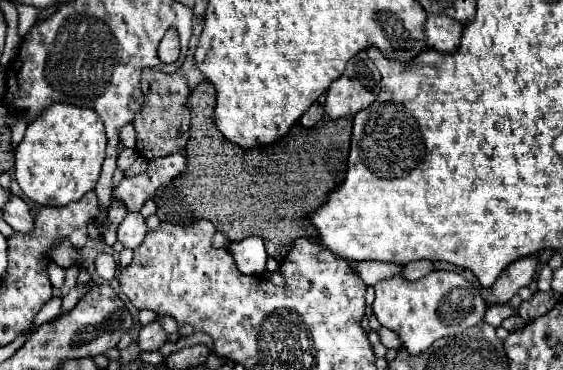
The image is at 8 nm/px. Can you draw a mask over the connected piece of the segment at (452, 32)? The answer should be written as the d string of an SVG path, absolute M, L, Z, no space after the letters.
M429 16L427 18L427 44L429 48L443 52L443 54L453 54L459 44L461 44L461 34L463 34L463 24L453 20L453 18L445 18L445 16Z

